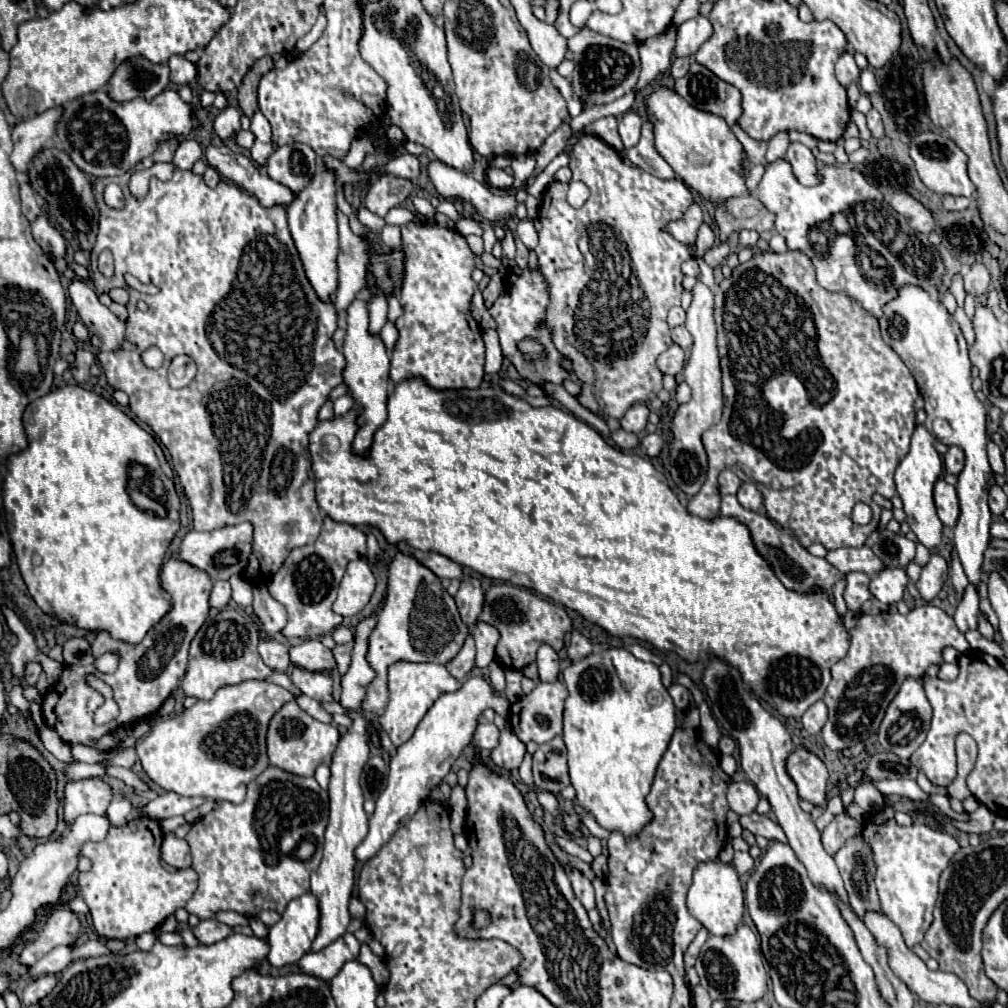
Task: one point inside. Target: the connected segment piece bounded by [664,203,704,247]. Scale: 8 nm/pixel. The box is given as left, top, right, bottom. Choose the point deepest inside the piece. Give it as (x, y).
(684, 230)

